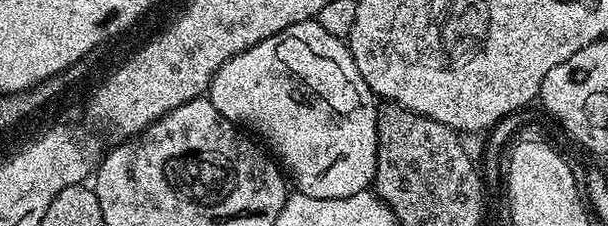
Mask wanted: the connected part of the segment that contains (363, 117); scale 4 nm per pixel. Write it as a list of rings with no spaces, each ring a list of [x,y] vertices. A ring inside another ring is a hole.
[[[313,19],[291,25],[228,59],[214,73],[207,98],[223,117],[250,132],[258,131],[269,142],[268,150],[279,160],[288,178],[297,182],[300,194],[316,199],[342,199],[370,190],[377,168],[379,103],[367,81],[363,81],[363,73],[359,73],[348,46],[331,37]]]

